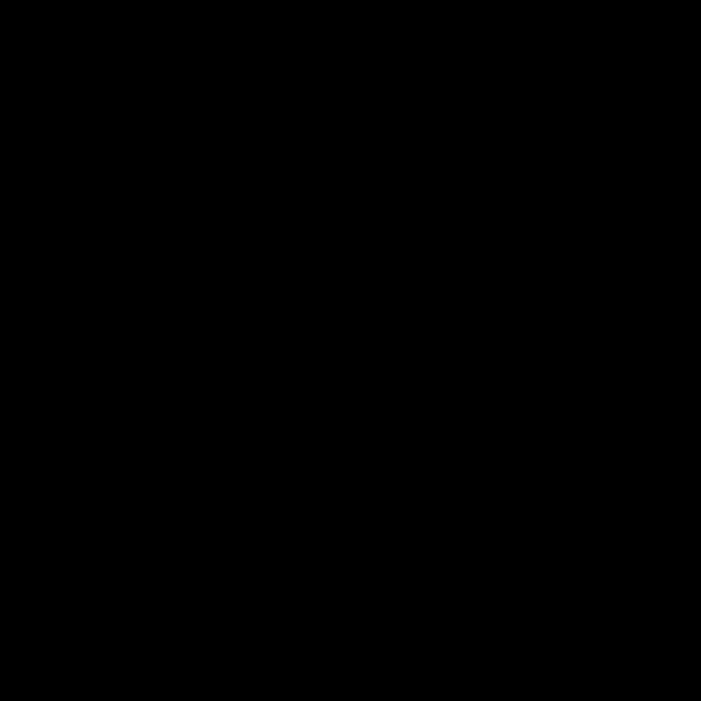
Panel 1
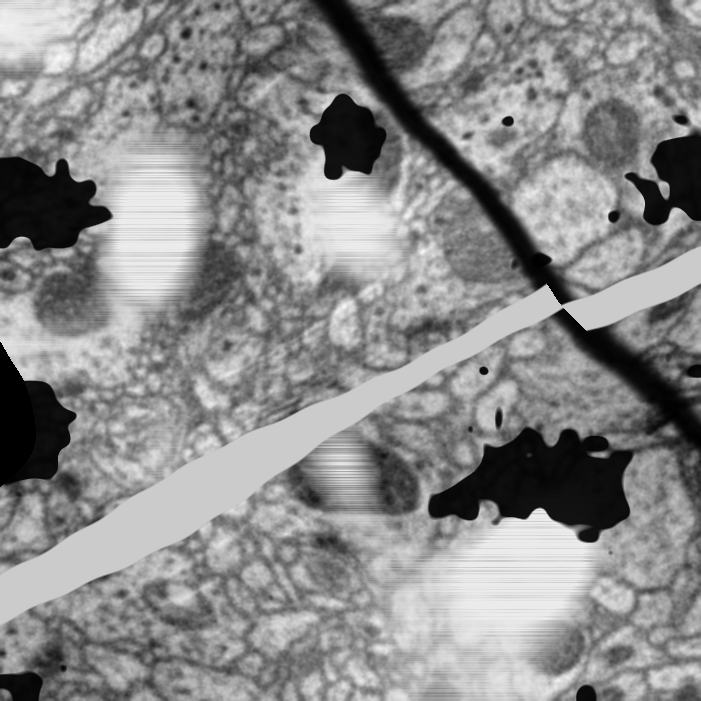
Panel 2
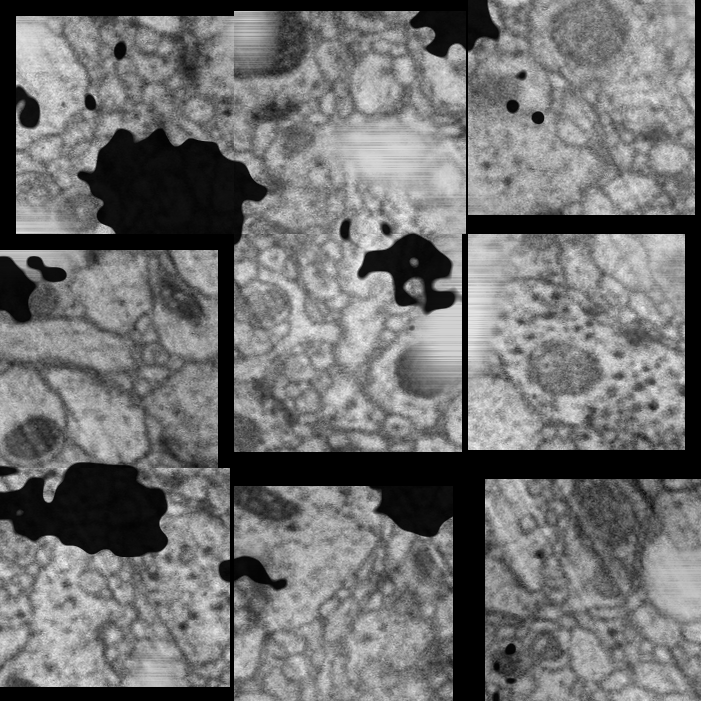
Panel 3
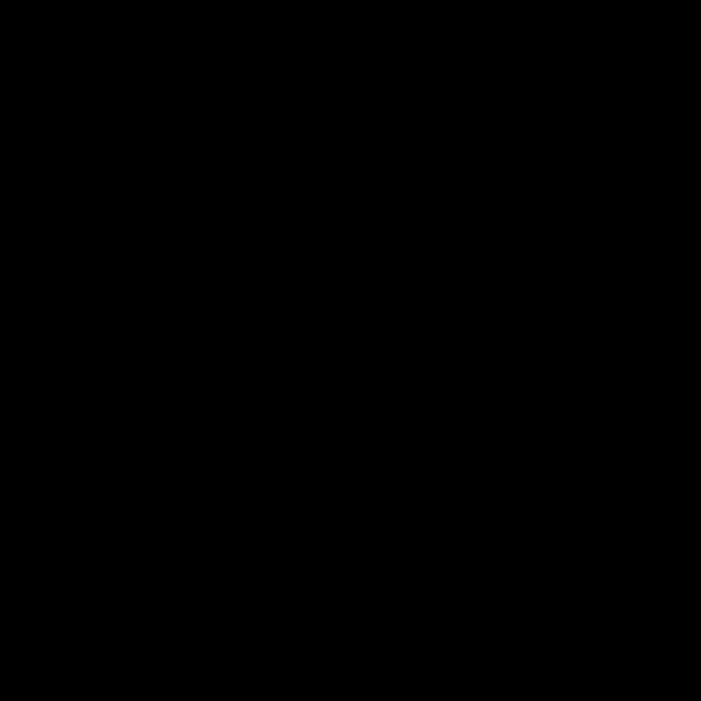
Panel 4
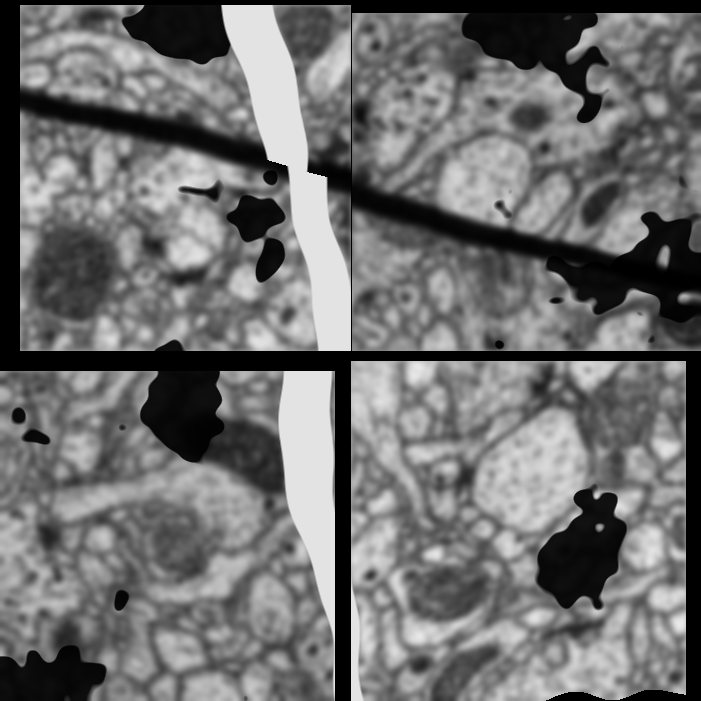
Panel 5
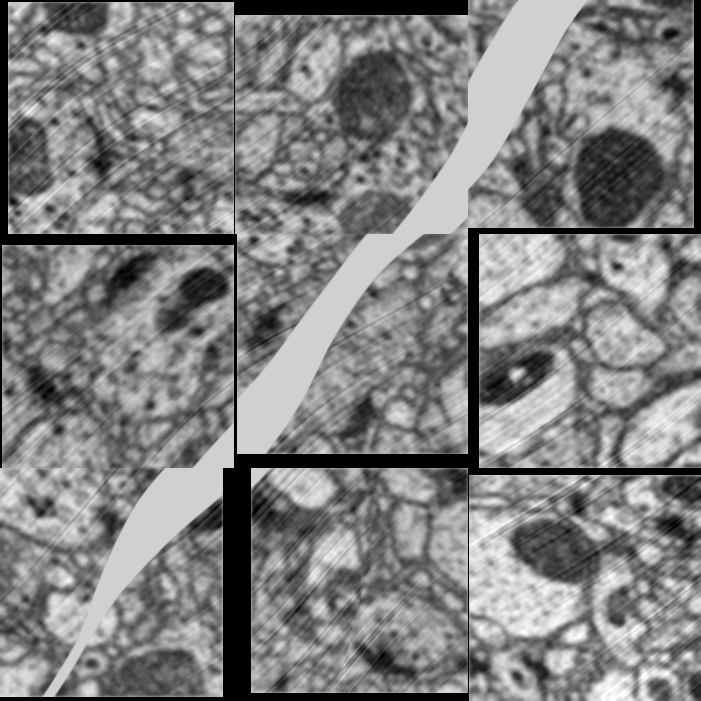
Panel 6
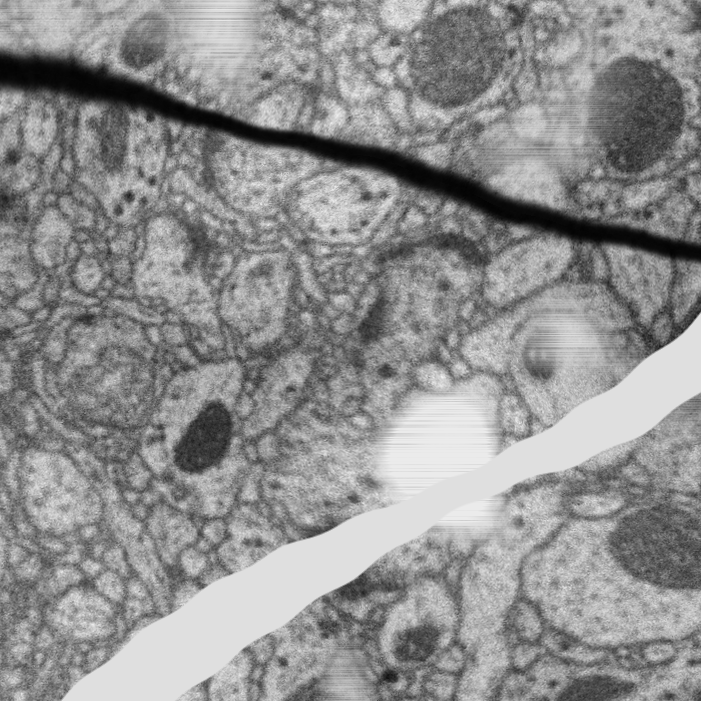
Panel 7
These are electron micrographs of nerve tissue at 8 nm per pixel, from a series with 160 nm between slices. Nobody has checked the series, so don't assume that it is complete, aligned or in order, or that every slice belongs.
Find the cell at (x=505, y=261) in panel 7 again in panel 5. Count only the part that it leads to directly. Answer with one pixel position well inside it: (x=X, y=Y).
(x=546, y=201)

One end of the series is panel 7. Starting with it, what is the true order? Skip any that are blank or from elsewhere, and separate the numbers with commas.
7, 6, 3, 2, 5

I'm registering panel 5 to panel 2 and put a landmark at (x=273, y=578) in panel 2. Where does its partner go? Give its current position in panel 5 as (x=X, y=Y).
(x=107, y=547)

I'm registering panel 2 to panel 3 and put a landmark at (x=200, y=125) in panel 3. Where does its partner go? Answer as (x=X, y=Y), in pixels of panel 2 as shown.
(x=436, y=549)

